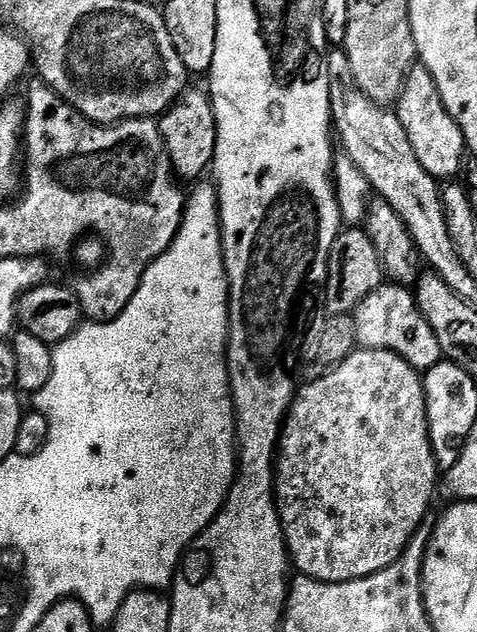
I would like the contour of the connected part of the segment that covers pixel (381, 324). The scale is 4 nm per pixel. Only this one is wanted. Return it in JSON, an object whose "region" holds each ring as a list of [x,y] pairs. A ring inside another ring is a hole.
{"region":[[[385,282],[372,291],[355,309],[354,327],[356,343],[360,348],[386,350],[398,354],[410,367],[427,370],[441,363],[442,353],[430,322],[420,313],[418,300],[411,296],[407,287],[395,282]]]}

